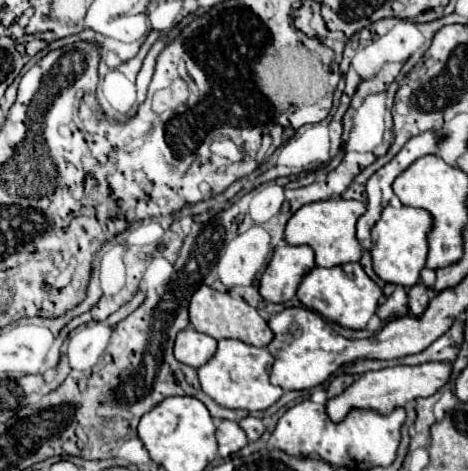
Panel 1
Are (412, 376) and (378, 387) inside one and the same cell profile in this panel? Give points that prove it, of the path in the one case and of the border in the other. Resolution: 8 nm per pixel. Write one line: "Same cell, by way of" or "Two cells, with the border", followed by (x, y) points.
Same cell, by way of (394, 382)

